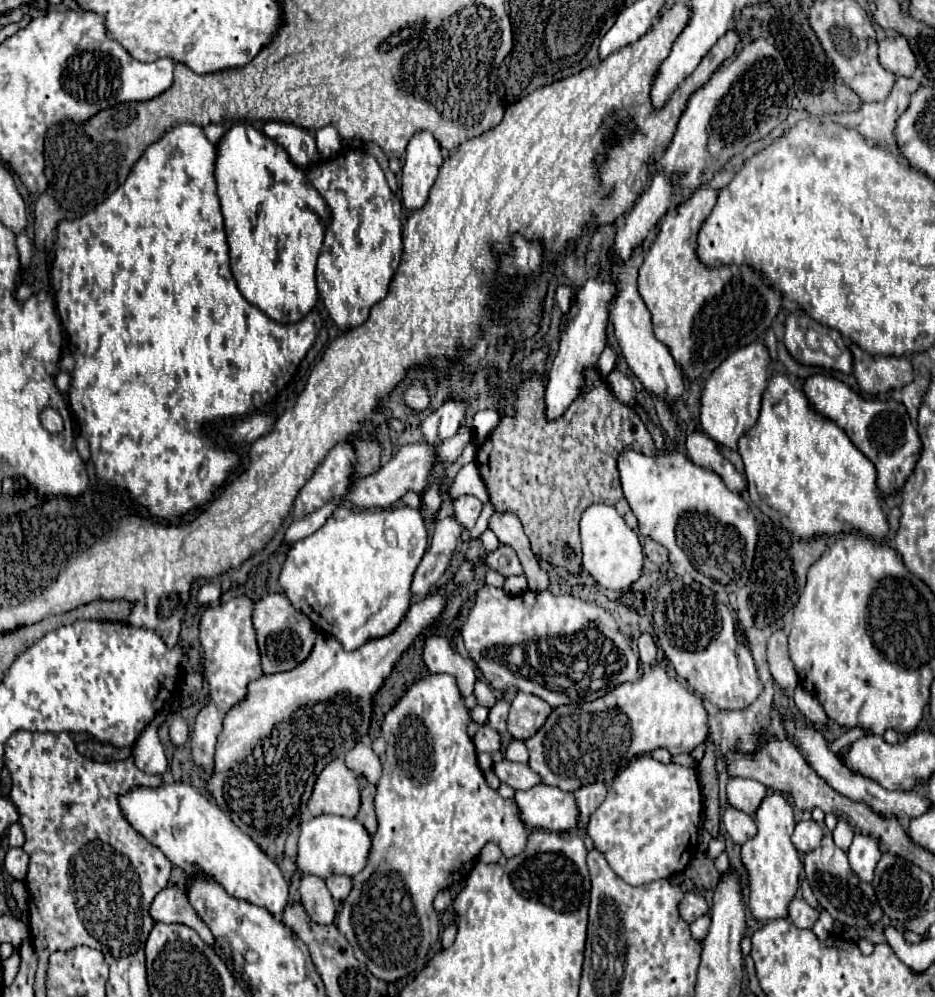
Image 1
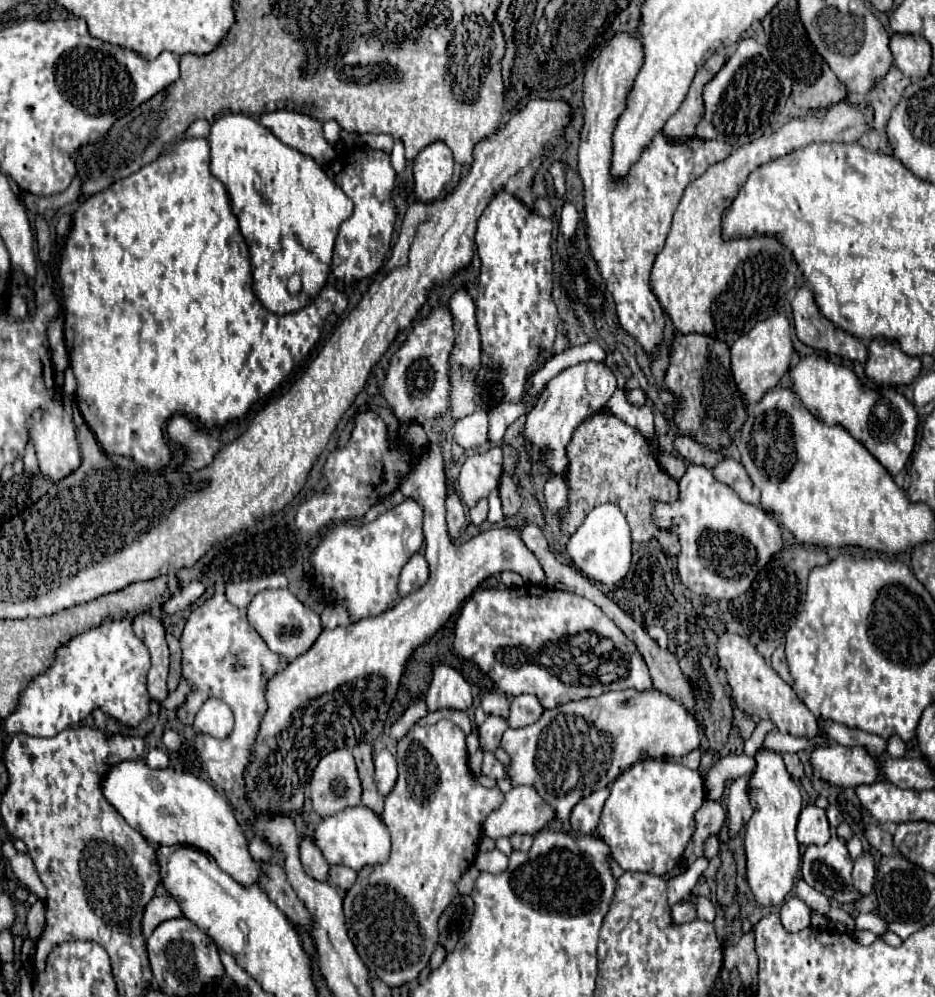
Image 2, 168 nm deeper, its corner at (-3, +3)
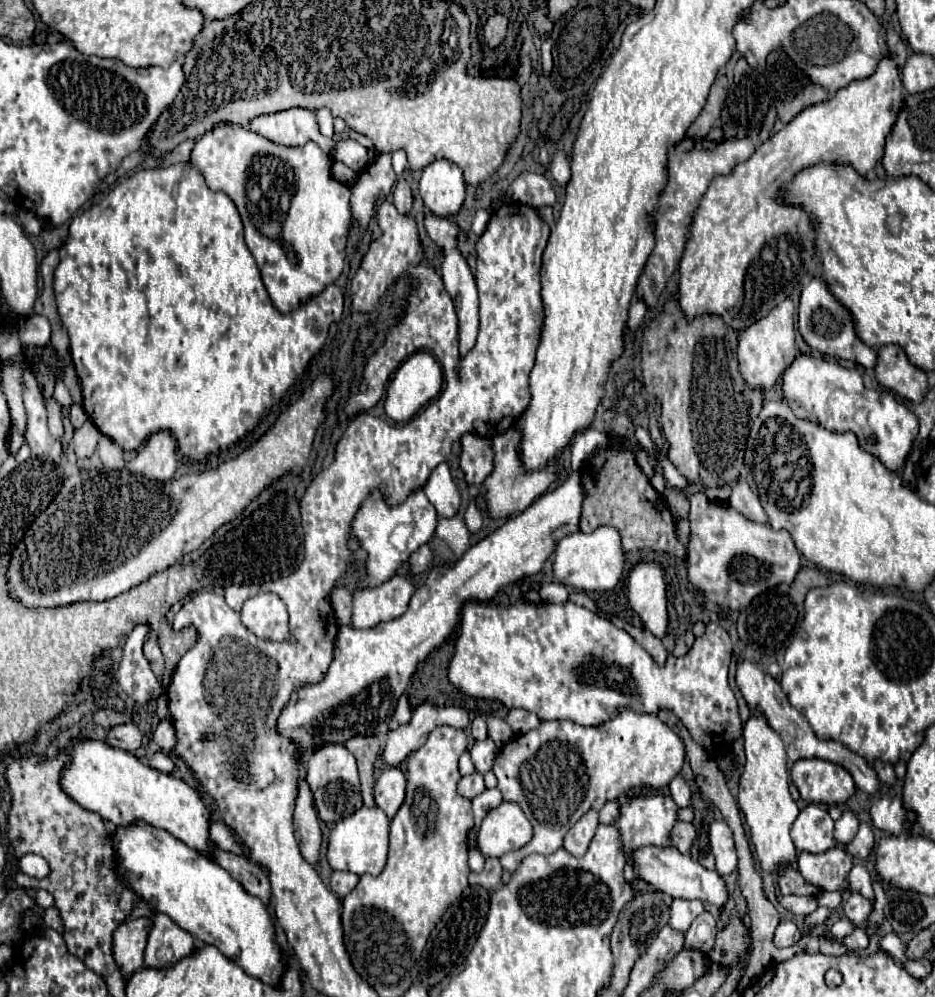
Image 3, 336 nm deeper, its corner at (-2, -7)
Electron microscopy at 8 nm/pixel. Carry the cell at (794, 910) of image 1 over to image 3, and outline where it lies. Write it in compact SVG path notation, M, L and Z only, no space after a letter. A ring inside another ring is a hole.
M782 921L782 923L776 927L774 943L776 943L776 947L790 947L790 945L794 945L800 937L802 937L802 931L800 931L800 927L798 927L794 921Z

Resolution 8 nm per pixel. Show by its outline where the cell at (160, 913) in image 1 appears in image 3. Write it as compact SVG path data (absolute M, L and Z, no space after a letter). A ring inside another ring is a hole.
M138 917L122 923L118 931L114 931L114 957L126 977L144 965L144 949L150 929L152 917Z

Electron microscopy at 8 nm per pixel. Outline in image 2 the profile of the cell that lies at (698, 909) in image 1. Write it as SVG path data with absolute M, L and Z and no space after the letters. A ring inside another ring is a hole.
M675 903L671 907L671 921L675 925L681 925L681 923L689 923L695 919L695 907L689 905L689 903Z

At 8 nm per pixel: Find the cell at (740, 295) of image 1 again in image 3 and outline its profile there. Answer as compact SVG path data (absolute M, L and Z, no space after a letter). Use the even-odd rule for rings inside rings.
M886 55L874 75L850 83L826 103L804 109L782 131L764 141L750 159L738 163L732 173L714 177L692 217L690 237L686 239L684 253L678 263L678 303L688 323L700 315L718 315L730 329L748 329L792 295L798 275L804 275L804 265L810 265L814 259L814 231L802 209L786 207L776 201L778 189L802 167L810 167L820 161L852 163L860 175L866 175L878 159L882 159L886 133L890 133L902 105L900 91L902 83L896 63L890 55Z

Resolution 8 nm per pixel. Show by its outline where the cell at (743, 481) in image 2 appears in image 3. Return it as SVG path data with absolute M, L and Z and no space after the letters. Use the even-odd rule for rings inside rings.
M738 479L730 485L730 497L728 497L728 505L734 507L736 511L740 511L742 515L746 515L748 519L754 519L758 523L766 523L768 517L758 501L758 495L750 489L750 485L744 479Z

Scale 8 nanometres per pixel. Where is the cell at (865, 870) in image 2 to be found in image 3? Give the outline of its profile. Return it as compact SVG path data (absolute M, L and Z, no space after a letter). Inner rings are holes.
M852 891L852 893L850 893L850 899L848 899L846 905L844 905L846 917L848 917L856 927L866 921L870 909L872 909L870 901L868 901L866 897L862 897L858 891Z

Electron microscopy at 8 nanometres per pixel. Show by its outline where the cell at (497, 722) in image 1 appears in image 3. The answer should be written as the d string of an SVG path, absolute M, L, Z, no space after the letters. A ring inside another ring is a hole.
M488 737L488 739L484 739L484 741L476 741L474 747L472 747L472 751L470 751L470 755L472 755L472 761L474 761L474 765L476 765L476 771L484 775L486 771L492 769L494 759L496 759L496 755L498 755L498 747L496 747L494 741Z

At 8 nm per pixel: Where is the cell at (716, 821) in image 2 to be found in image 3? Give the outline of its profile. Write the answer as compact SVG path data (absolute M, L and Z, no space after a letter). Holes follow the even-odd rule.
M678 821L676 827L674 827L674 831L672 831L672 839L674 839L674 847L682 855L690 855L690 849L692 849L692 845L698 839L698 829L696 829L694 823Z

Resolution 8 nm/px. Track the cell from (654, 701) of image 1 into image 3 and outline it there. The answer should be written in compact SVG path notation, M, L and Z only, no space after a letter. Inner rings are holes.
M620 709L612 719L604 721L598 727L582 727L568 719L542 721L536 729L514 737L510 743L502 747L498 759L494 761L492 771L498 779L498 789L504 795L504 801L516 801L524 811L528 811L528 819L534 827L532 841L518 849L500 857L500 863L506 871L514 871L518 863L530 853L552 855L562 847L562 839L566 831L592 809L602 809L604 803L614 801L626 791L634 791L634 787L658 787L664 789L674 775L680 773L686 759L686 745L674 729L662 723L656 715L634 713L632 709Z

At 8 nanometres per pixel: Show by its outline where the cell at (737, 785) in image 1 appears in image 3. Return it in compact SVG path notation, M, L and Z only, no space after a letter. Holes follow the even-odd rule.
M714 821L710 825L710 847L716 855L716 871L720 875L728 875L736 869L736 847L730 825L722 821Z

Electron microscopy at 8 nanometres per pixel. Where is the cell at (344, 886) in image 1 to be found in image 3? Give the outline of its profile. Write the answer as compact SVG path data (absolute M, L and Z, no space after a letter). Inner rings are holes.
M334 871L330 879L330 891L336 893L338 897L346 897L358 883L358 875L348 873L348 871Z

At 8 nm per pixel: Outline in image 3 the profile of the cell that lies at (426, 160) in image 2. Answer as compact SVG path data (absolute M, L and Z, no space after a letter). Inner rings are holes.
M438 159L424 167L420 177L420 197L438 217L456 213L464 203L466 187L462 171L448 159Z

